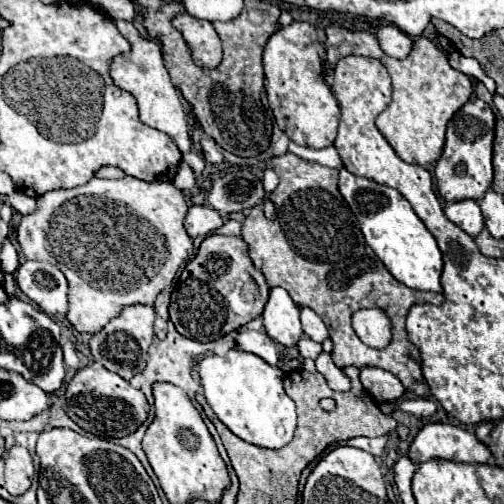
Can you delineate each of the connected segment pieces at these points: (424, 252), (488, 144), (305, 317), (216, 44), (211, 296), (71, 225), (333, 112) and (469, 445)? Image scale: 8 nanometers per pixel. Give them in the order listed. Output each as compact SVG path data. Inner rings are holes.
M342 169L338 179L338 189L352 213L356 215L366 243L372 247L376 257L386 265L386 269L406 287L420 291L442 293L440 275L442 275L442 253L436 245L436 239L418 219L412 205L392 187L380 185L368 177L352 175Z
M472 97L448 123L446 143L442 157L436 163L434 177L438 193L444 201L462 201L462 199L482 199L492 185L492 141L494 141L494 113L492 109Z
M302 307L302 327L304 327L304 335L308 335L312 341L316 343L324 343L328 339L328 329L322 323L322 319L308 307Z
M180 13L174 17L172 25L182 33L186 45L194 55L196 65L206 69L218 67L218 63L222 61L222 43L218 33L212 29L210 21Z
M208 235L196 257L184 267L170 299L170 321L178 329L180 335L192 337L194 341L212 341L218 339L234 329L240 329L248 321L256 319L268 301L270 287L260 271L256 271L250 255L248 255L248 245L244 243L242 237L226 237L226 235ZM244 281L252 283L252 313L238 315L228 303L228 295L234 289L234 283Z
M136 177L98 179L72 189L56 189L36 199L36 209L24 215L16 227L16 239L26 259L56 265L68 279L66 319L80 333L98 333L128 305L150 305L174 279L178 267L194 257L194 245L184 229L188 205L180 189L164 181L140 181Z
M292 21L288 27L282 27L272 33L264 47L264 73L266 73L266 93L268 101L274 113L274 119L278 127L298 145L322 149L334 143L336 131L338 131L338 119L340 119L340 107L330 91L330 87L324 83L324 63L320 59L322 43L316 35L316 29L306 21Z
M428 423L414 437L408 457L420 465L430 459L448 459L456 463L486 463L492 453L464 427L448 423Z

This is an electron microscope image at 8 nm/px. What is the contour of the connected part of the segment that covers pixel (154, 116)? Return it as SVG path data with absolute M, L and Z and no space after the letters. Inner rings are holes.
M112 19L112 21L116 23L116 27L122 33L122 37L126 37L126 41L130 43L130 51L116 55L112 59L112 63L110 63L110 77L112 77L114 85L120 87L122 91L128 91L128 93L134 95L134 99L138 103L140 121L144 125L166 133L168 137L172 137L172 141L180 149L180 153L188 153L190 147L192 147L190 127L188 127L188 121L186 121L186 113L184 113L180 95L178 95L176 87L170 83L168 69L162 63L162 49L160 49L160 45L156 41L144 39L136 31L136 27L132 23L122 21L122 19Z

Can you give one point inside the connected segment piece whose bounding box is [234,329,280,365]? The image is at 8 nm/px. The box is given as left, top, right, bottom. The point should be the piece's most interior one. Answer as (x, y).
(260, 344)

